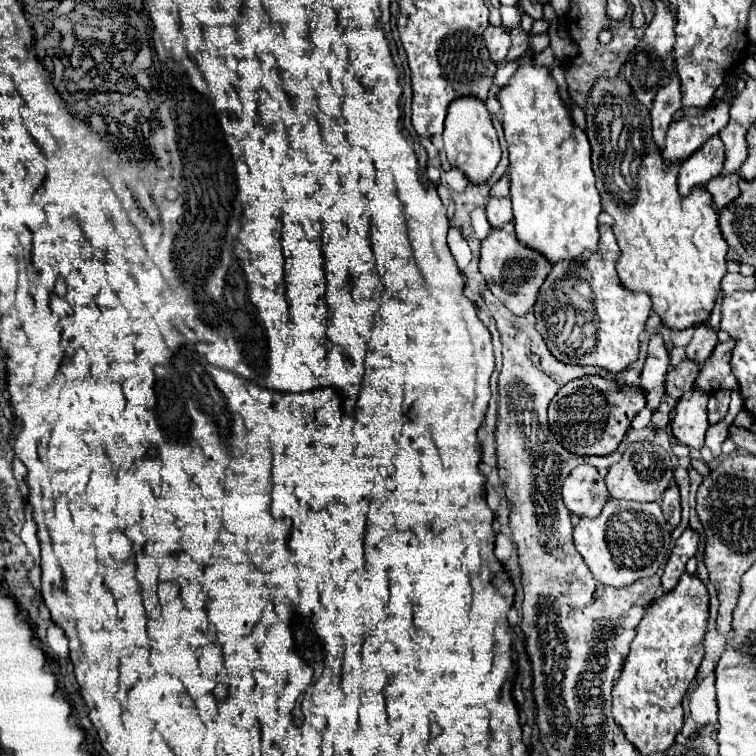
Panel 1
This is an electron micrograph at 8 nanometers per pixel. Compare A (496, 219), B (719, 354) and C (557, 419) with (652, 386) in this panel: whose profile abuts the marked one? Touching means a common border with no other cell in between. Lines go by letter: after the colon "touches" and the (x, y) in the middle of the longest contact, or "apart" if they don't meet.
A: apart
B: apart
C: touches (642, 393)

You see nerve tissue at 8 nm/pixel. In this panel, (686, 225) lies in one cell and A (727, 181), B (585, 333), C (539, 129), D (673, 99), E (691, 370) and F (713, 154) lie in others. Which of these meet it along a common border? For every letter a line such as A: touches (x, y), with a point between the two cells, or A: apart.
A: touches (711, 198)
B: touches (617, 272)
C: touches (592, 169)
D: touches (651, 132)
E: apart
F: touches (677, 185)

